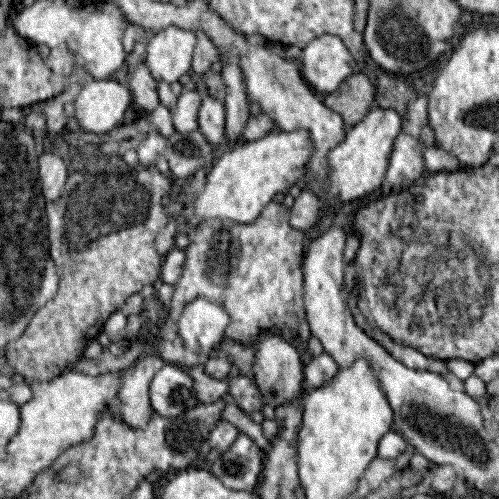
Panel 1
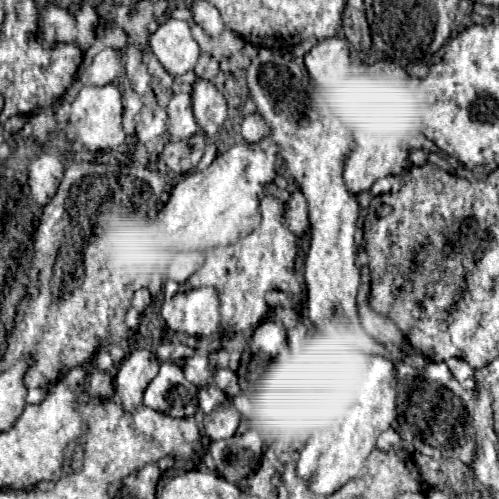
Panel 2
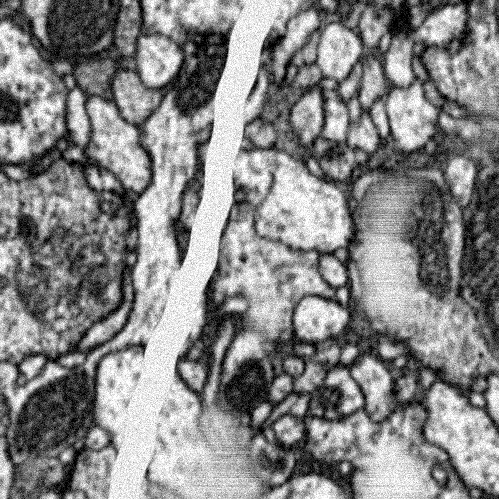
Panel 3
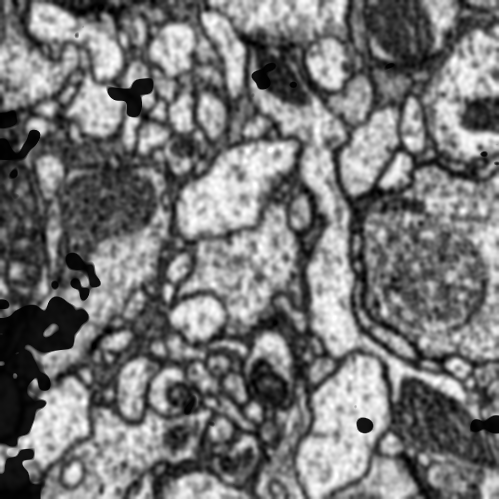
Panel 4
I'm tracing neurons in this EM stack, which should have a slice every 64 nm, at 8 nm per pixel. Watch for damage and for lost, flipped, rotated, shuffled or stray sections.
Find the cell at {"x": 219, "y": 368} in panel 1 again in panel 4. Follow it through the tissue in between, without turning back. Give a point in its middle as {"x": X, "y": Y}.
{"x": 219, "y": 364}

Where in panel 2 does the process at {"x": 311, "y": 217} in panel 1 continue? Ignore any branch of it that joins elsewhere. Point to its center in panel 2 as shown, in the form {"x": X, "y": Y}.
{"x": 295, "y": 219}

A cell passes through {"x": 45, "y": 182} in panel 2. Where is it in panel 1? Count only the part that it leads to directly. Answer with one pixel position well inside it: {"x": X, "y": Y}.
{"x": 53, "y": 170}

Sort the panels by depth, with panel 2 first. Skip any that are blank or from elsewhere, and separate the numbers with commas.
2, 3, 4, 1

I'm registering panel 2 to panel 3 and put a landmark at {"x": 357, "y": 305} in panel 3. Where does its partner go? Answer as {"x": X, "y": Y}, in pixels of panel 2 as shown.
{"x": 153, "y": 301}

